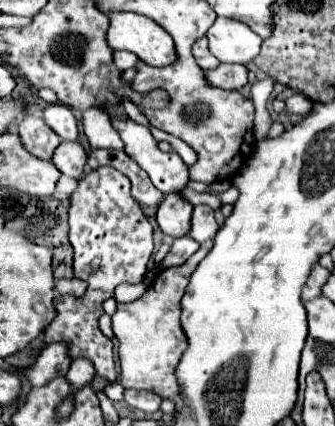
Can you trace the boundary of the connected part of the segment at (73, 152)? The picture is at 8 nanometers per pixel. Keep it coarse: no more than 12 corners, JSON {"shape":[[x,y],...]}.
{"shape":[[61,141],[51,161],[63,175],[79,179],[87,153],[79,141]]}

